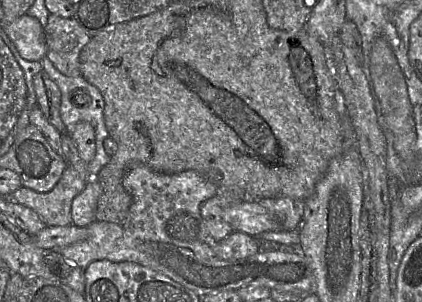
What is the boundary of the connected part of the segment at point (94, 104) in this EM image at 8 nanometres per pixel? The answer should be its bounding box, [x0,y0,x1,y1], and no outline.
[41,56,110,179]

